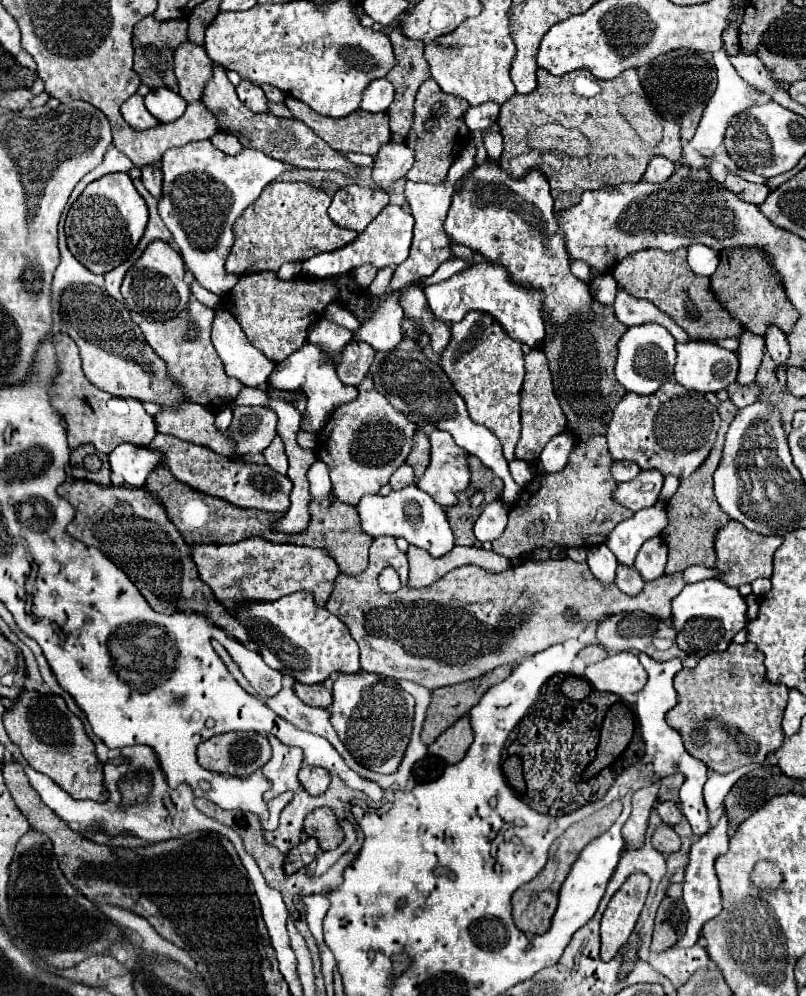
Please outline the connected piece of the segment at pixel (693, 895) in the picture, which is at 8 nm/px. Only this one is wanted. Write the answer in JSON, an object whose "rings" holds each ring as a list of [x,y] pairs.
{"rings":[[[723,814],[721,820],[717,822],[717,826],[713,826],[707,834],[703,834],[697,842],[693,842],[691,850],[689,850],[689,864],[685,868],[685,880],[683,880],[683,902],[687,906],[687,912],[689,912],[689,920],[687,920],[687,930],[685,934],[677,940],[677,948],[689,948],[697,942],[699,934],[701,934],[701,928],[707,920],[711,920],[713,916],[717,916],[721,912],[721,894],[719,894],[719,880],[715,876],[715,858],[719,854],[725,854],[727,852],[727,842],[729,842],[729,836],[727,836],[727,826],[729,826],[729,816]]]}

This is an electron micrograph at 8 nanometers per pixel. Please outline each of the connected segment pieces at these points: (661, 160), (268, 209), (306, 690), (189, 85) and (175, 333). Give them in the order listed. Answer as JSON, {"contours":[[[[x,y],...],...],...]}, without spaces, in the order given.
{"contours":[[[[657,156],[657,158],[651,158],[643,178],[647,182],[665,182],[673,174],[673,170],[675,170],[673,162],[669,162],[665,156]]],[[[271,182],[261,196],[245,208],[235,222],[235,244],[225,262],[231,274],[253,274],[263,270],[277,272],[285,262],[303,262],[319,252],[341,248],[357,236],[353,230],[339,228],[327,214],[329,196],[305,182]]],[[[295,682],[293,686],[295,694],[309,706],[321,706],[321,708],[327,708],[331,704],[331,692],[325,688],[325,684],[301,684],[301,682]]],[[[183,42],[175,50],[175,76],[179,82],[179,94],[187,100],[199,100],[205,82],[211,78],[213,62],[205,54],[205,48],[195,42]]],[[[193,302],[189,306],[187,318],[173,318],[169,322],[143,322],[141,330],[147,344],[167,364],[169,376],[181,386],[185,398],[189,402],[207,404],[205,408],[217,414],[223,408],[227,408],[229,402],[233,402],[233,398],[237,398],[243,386],[241,382],[225,374],[225,368],[221,366],[221,360],[209,338],[211,322],[213,322],[213,310],[203,306],[201,302]]]]}

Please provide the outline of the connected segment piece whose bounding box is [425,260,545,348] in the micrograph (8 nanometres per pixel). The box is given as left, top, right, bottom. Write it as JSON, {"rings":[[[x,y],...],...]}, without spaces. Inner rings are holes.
{"rings":[[[477,262],[471,264],[467,270],[461,270],[457,276],[431,284],[425,288],[427,304],[433,310],[433,314],[443,322],[457,322],[471,310],[485,310],[491,314],[513,340],[519,340],[531,348],[541,346],[545,336],[543,326],[543,294],[541,290],[529,288],[525,282],[509,280],[509,272],[505,266],[497,262]]]}

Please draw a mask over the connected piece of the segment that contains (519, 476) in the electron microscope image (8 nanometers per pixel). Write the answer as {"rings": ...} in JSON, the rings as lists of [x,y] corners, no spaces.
{"rings":[[[515,458],[515,460],[509,464],[509,468],[511,468],[511,474],[513,474],[513,480],[515,480],[519,486],[525,486],[525,484],[533,478],[533,474],[535,474],[533,464],[529,464],[529,462],[525,462],[525,460],[519,460],[519,458]]]}

